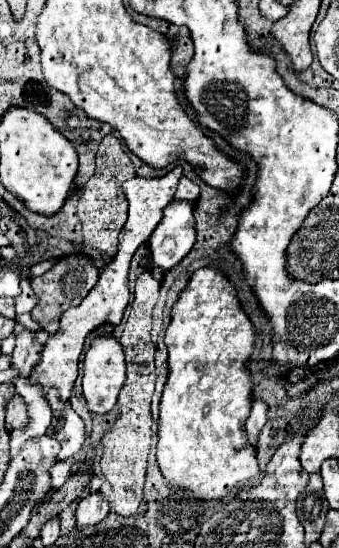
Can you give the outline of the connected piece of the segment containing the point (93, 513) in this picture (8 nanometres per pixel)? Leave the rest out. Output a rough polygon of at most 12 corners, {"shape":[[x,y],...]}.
{"shape":[[90,493],[78,503],[80,527],[100,523],[110,503],[100,493]]}

